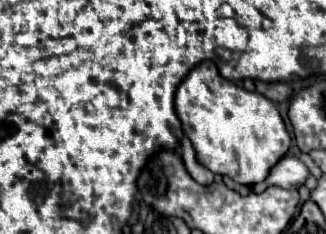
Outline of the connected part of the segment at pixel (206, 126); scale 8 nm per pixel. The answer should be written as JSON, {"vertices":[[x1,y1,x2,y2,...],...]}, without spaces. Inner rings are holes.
{"vertices":[[204,60,188,72,188,76,178,86,174,104,176,104,176,114,182,122,184,134,190,138,198,160,206,168,210,168,214,174,230,176,232,180,236,180,240,184,262,182,266,178,268,170,290,148,290,136,286,132,286,126,284,126,274,102,270,102,266,96,260,96,256,92,246,92,244,88,236,86,230,80,224,80,212,60]]}

